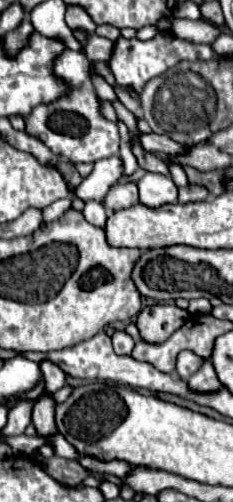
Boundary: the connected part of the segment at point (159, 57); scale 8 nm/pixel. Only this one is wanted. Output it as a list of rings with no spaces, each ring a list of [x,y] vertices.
[[[159,33],[157,37],[153,37],[151,41],[139,41],[139,39],[123,39],[119,37],[115,41],[115,49],[111,55],[111,71],[115,75],[115,81],[123,87],[131,87],[133,91],[141,93],[145,83],[161,73],[165,73],[169,67],[175,67],[179,61],[189,59],[213,59],[213,51],[209,45],[195,45],[191,41],[185,39],[177,39],[173,37],[173,33]]]

